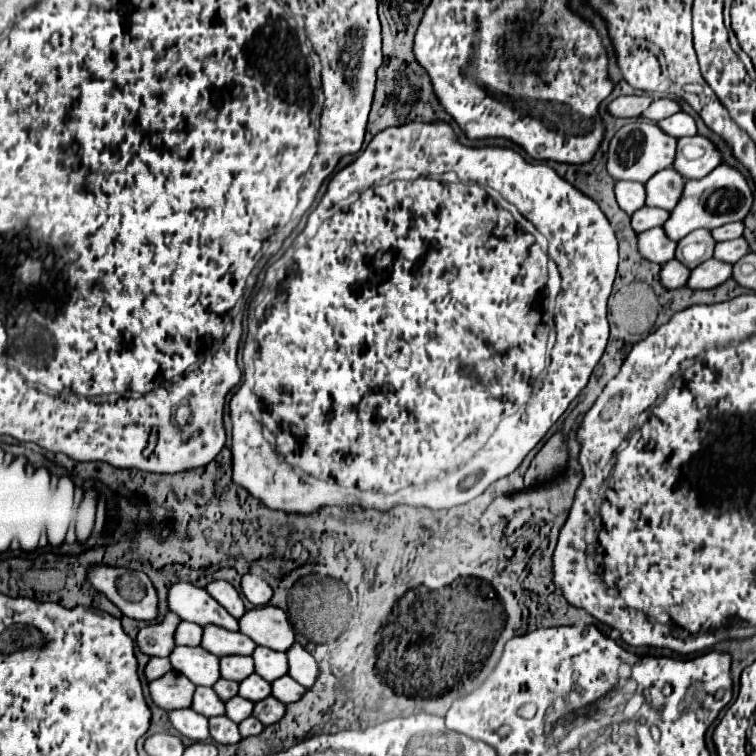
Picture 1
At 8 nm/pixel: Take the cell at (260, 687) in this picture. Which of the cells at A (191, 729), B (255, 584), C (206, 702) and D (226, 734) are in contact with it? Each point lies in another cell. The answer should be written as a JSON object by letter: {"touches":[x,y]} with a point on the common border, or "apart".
{"A":"apart","B":"apart","C":"apart","D":"apart"}

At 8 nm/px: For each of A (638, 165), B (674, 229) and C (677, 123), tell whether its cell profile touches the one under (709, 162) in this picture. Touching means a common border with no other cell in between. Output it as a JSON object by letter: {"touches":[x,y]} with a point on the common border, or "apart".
{"A":{"touches":[676,152]},"B":{"touches":[706,175]},"C":{"touches":[687,136]}}

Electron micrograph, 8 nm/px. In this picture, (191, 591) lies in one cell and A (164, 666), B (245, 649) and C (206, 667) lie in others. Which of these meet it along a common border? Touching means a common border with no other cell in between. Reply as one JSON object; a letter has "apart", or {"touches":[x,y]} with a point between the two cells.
{"A":"apart","B":{"touches":[221,627]},"C":"apart"}

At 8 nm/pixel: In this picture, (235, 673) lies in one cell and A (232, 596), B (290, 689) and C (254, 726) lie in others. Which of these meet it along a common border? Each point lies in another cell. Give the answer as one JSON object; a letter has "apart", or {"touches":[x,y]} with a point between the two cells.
{"A":"apart","B":"apart","C":"apart"}

